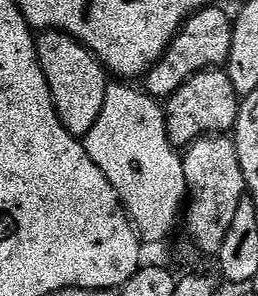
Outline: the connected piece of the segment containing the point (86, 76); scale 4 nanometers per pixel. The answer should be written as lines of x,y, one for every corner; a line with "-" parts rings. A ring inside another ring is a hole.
45,30
37,33
35,40
36,55
52,93
58,120
62,120
66,132
83,140
98,121
102,104
106,104
106,92
110,85
109,71
105,70
91,50
86,49
79,40
71,38
63,30

